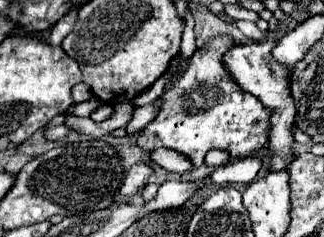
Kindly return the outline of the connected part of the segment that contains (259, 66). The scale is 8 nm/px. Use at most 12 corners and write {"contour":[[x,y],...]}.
{"contour":[[279,37],[225,55],[235,83],[273,109],[271,169],[289,167],[295,103]]}

